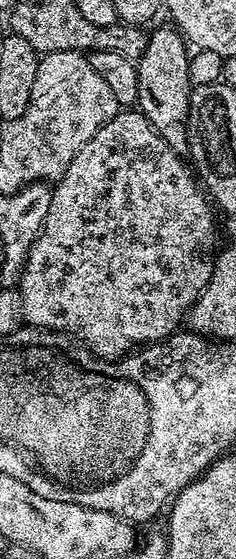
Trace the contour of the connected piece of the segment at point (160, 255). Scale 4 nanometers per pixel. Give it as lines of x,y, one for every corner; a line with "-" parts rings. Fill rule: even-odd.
136,108
121,109
106,125
98,128
98,132
94,132
94,136
90,136
90,140
86,140
82,148
78,148
78,156
70,160
70,168
66,168
60,181
52,186
52,199
50,208
46,212
46,220
38,236
32,241
32,247
28,249
28,259
25,260
24,268
20,272
18,283
20,313
29,327
55,330
69,335
87,346
97,358
109,360
122,358
141,346
163,342
181,329
180,321
183,318
185,321
192,305
197,302
200,293
212,279
218,245
216,246
216,222
212,219
213,207
205,191
198,185
189,163
187,161
184,163
180,158
183,157
177,150
170,148
170,144
166,144
166,140
162,140
158,132
154,132
150,120
146,120
146,116

